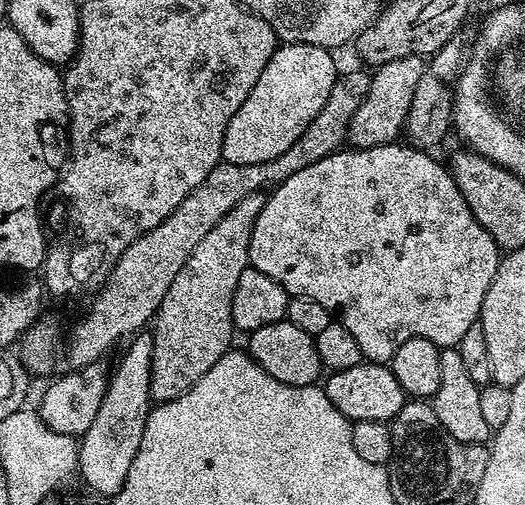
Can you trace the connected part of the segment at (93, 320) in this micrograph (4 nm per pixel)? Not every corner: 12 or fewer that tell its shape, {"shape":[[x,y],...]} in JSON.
{"shape":[[367,70],[337,74],[306,133],[262,165],[221,161],[124,250],[72,331],[99,362],[155,320],[194,245],[255,191],[345,146]]}

